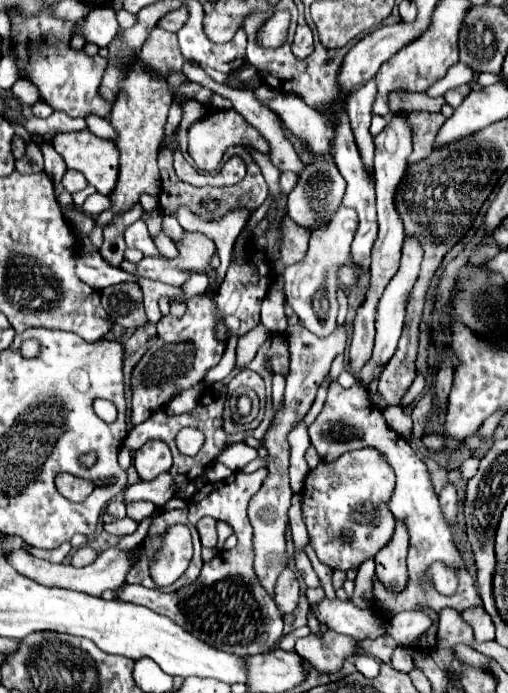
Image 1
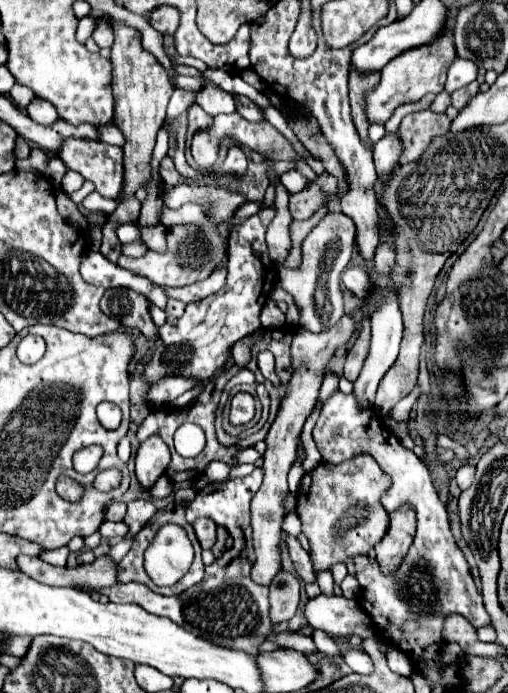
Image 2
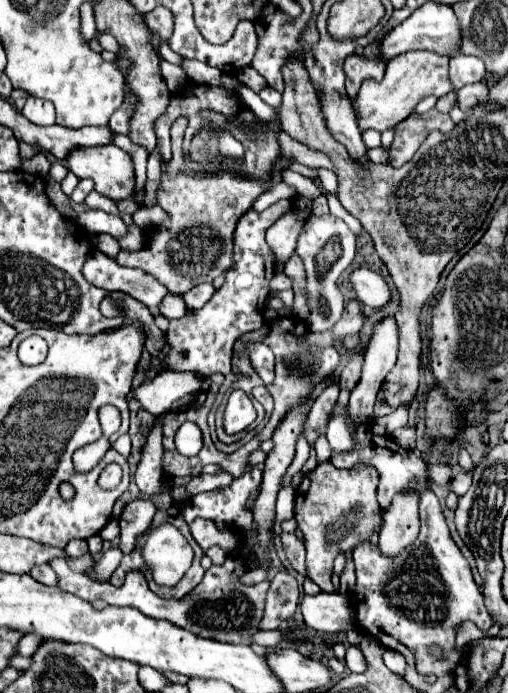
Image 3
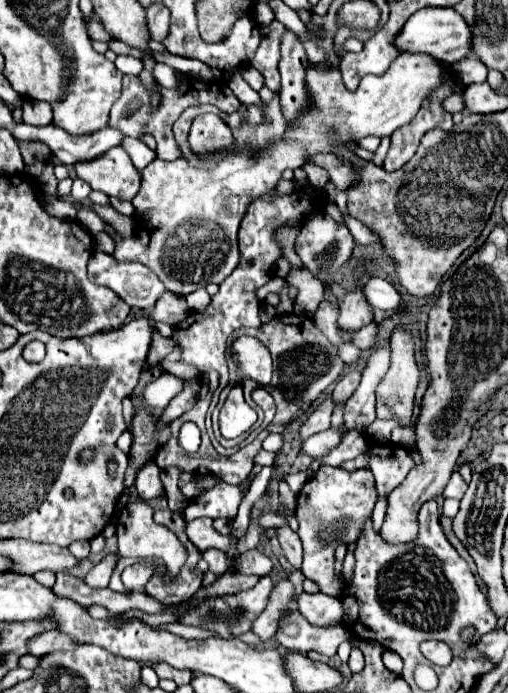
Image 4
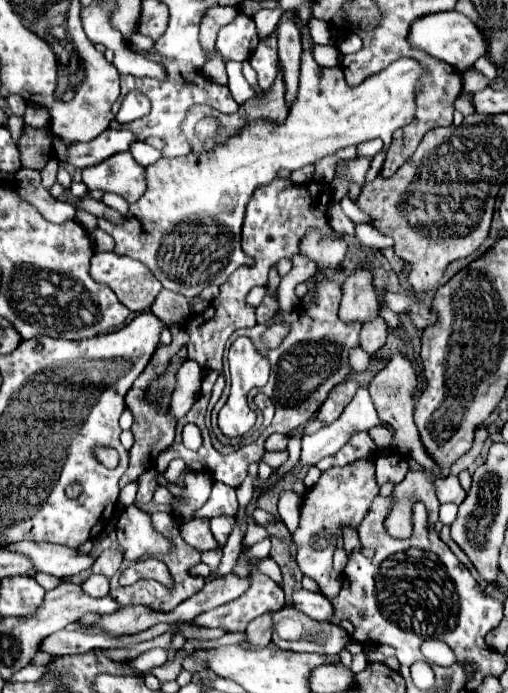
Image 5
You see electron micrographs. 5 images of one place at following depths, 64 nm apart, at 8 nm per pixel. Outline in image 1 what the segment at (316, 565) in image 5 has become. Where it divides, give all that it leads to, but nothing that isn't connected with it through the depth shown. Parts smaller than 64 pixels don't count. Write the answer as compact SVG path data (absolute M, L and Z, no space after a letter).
M362 448L356 452L346 452L334 462L320 462L316 470L310 470L304 480L302 490L302 518L310 536L310 544L318 560L330 568L350 570L358 568L364 560L372 558L394 532L394 516L388 510L388 496L394 490L394 472L384 464L380 454L374 448Z

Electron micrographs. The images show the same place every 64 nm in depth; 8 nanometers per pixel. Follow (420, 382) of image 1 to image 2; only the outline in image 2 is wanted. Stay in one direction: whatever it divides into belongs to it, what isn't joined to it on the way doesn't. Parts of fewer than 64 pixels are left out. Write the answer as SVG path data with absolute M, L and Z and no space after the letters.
M416 386L414 388L414 392L412 394L408 394L404 400L400 400L394 408L392 408L392 412L390 412L390 416L392 416L392 422L394 424L400 424L400 422L406 422L408 418L410 418L410 410L412 410L412 406L414 406L414 402L418 400L418 394L420 394L420 388Z

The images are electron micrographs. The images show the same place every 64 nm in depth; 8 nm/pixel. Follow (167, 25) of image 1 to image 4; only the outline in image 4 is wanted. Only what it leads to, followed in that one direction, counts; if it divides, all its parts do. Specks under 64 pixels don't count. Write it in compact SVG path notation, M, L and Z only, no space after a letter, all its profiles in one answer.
M150 4L146 8L146 24L148 24L150 38L162 42L164 36L168 34L168 26L170 26L168 8L164 8L164 4Z

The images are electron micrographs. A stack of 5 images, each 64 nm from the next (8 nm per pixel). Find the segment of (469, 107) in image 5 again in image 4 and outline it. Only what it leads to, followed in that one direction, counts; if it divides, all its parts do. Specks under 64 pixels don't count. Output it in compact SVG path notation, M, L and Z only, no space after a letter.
M454 92L446 102L444 102L444 108L448 110L448 112L462 112L464 110L464 96L460 94L460 92Z

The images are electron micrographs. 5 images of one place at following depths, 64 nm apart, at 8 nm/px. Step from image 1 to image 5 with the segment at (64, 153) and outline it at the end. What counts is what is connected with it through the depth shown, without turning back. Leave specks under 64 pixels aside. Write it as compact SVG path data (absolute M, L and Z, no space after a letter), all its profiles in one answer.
M130 152L116 154L96 168L82 170L82 180L88 190L102 190L120 194L126 202L136 202L144 194L146 176L144 168L132 158Z

